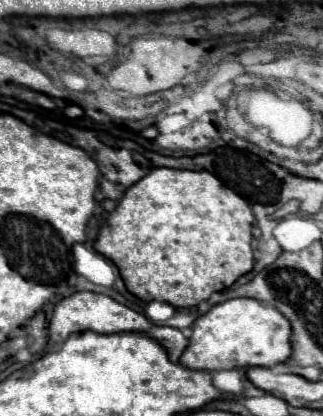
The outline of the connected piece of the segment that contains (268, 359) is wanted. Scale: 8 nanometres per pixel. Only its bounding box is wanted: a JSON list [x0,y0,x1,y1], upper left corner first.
[180,299,292,371]

